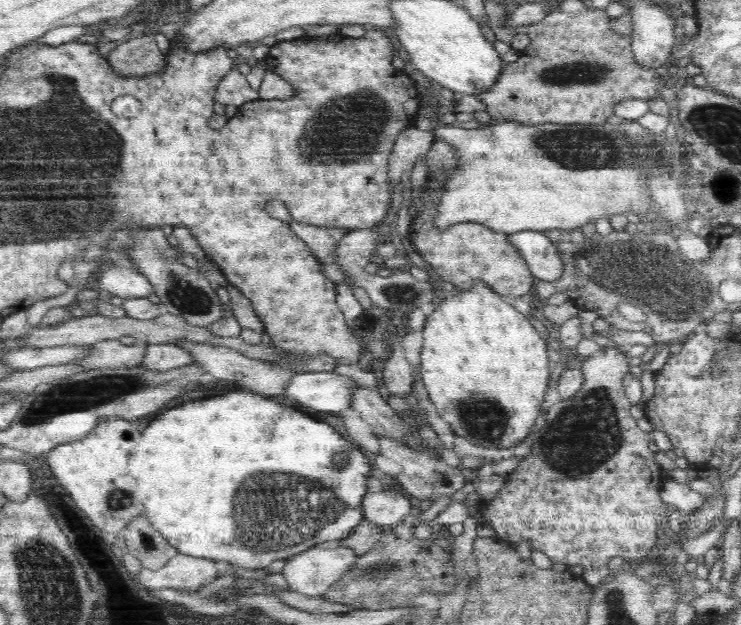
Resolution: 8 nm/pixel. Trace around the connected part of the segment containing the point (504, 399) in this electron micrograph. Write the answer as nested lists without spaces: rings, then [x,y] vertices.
[[[473,284],[462,291],[457,290],[442,300],[438,308],[433,310],[432,314],[426,318],[422,333],[424,344],[421,354],[420,382],[424,384],[430,401],[436,406],[439,416],[450,424],[456,438],[465,442],[470,441],[476,446],[482,446],[482,448],[507,449],[520,444],[530,434],[530,428],[534,428],[534,420],[538,420],[540,414],[542,414],[542,404],[544,404],[544,396],[546,396],[546,390],[548,390],[551,373],[548,369],[550,361],[547,356],[547,344],[540,337],[538,331],[534,329],[529,319],[517,311],[513,304],[508,304],[505,300],[502,300],[501,296],[492,293],[487,285]]]

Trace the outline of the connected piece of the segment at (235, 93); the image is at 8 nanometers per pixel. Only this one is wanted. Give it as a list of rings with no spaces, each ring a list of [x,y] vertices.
[[[235,64],[218,83],[214,102],[225,104],[231,112],[244,103],[258,99],[257,92],[258,90],[251,88],[247,78],[238,71],[237,64]]]

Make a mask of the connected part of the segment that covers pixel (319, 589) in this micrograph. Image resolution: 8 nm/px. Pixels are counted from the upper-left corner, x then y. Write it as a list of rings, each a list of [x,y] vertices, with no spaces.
[[[341,545],[312,547],[289,556],[281,573],[292,590],[318,597],[349,570],[357,556]]]

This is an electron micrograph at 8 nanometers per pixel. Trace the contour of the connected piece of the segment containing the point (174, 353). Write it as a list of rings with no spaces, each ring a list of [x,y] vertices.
[[[172,343],[151,344],[147,350],[147,357],[143,359],[140,367],[152,371],[165,371],[193,363],[194,358],[190,352]]]

